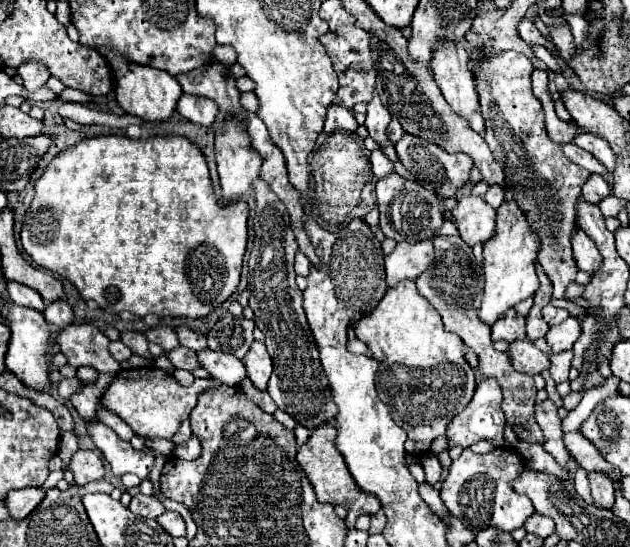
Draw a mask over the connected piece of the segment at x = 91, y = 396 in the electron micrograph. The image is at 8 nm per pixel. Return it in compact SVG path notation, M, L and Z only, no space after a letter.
M100 373L97 382L85 384L85 386L79 390L79 394L73 394L73 396L71 396L71 404L75 406L75 410L79 412L79 416L81 416L85 422L97 420L97 402L99 402L99 396L103 394L103 390L109 386L113 378L113 374Z

